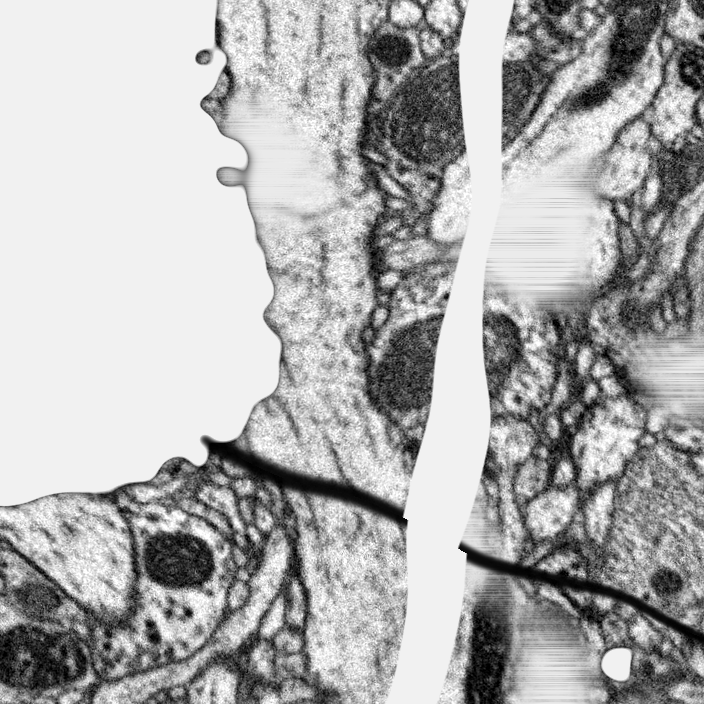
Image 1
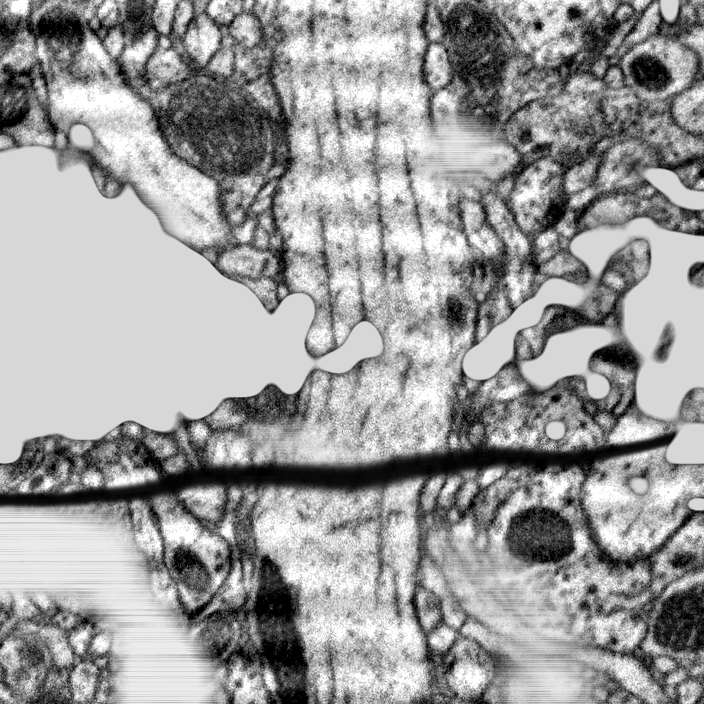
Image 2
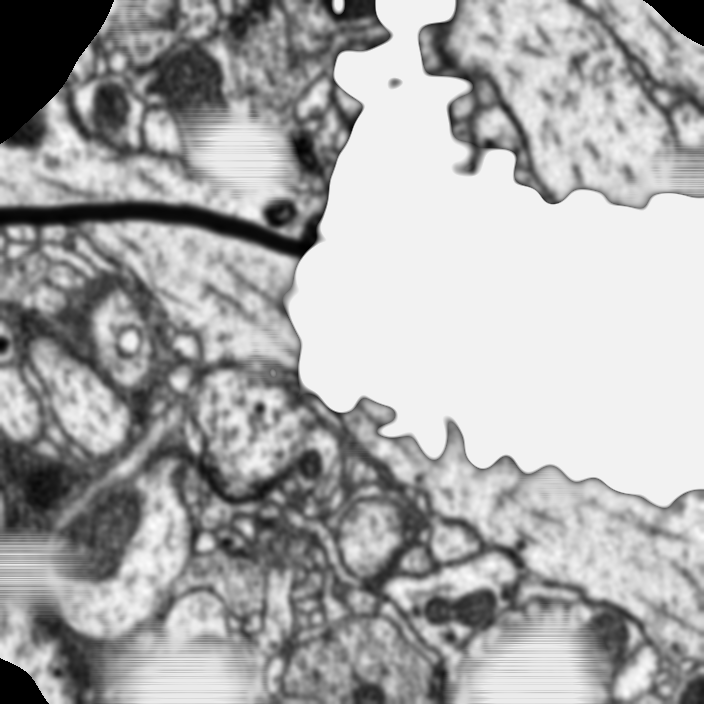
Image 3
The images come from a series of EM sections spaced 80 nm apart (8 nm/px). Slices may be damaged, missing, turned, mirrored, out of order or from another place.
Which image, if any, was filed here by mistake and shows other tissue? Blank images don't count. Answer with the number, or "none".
none

